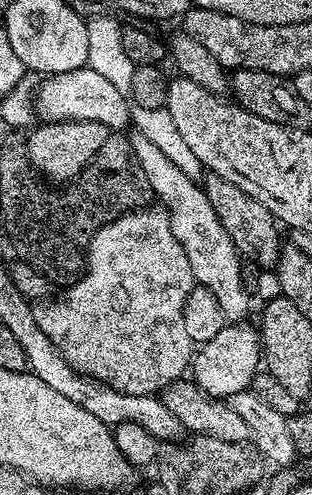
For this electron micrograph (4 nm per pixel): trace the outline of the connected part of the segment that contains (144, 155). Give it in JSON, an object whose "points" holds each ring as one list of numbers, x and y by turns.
{"points":[[133,131,128,134,131,147,135,151,135,159,139,159,139,167,143,167,145,184,158,197,160,204,164,206,169,214,171,231,175,239,183,247,187,255,187,263,191,263,194,282,200,288,211,291,215,295,217,310,221,312,222,318,229,323,241,323,246,320,249,313,249,301,251,295,245,289,243,275,241,274,241,263,243,257,231,236,227,233,219,216,208,202,204,188,194,178,183,175,147,135]]}

